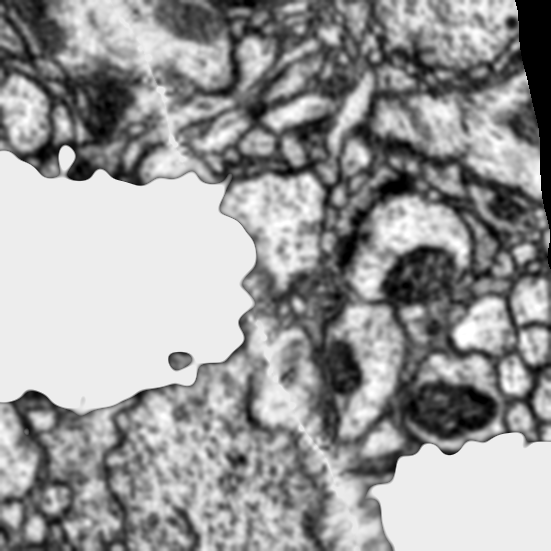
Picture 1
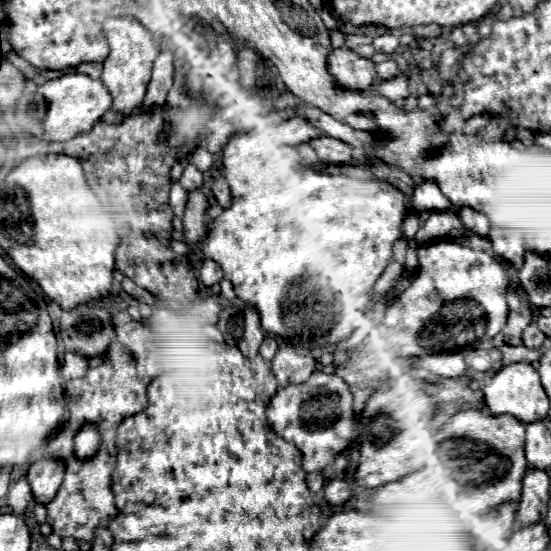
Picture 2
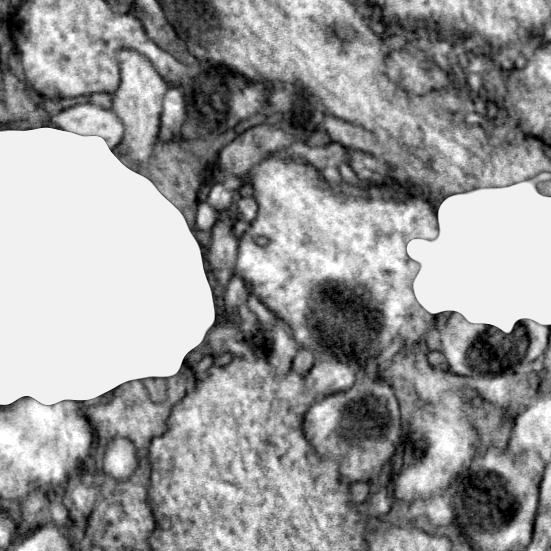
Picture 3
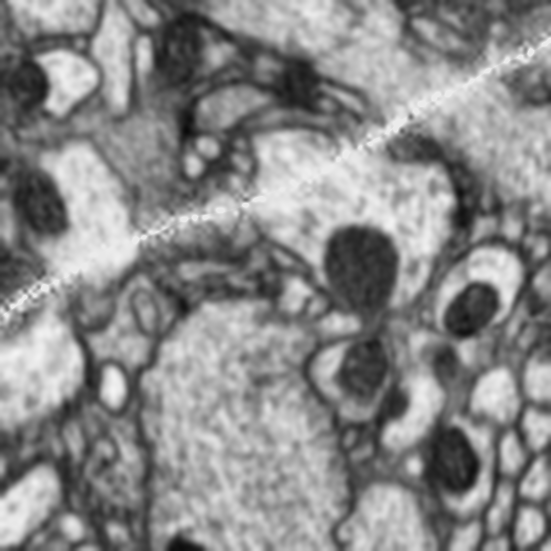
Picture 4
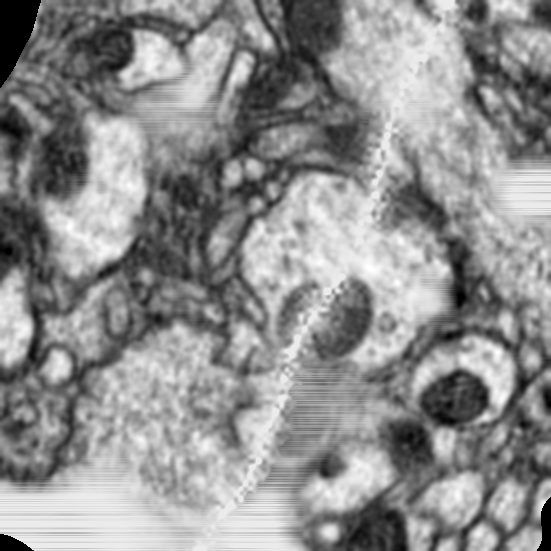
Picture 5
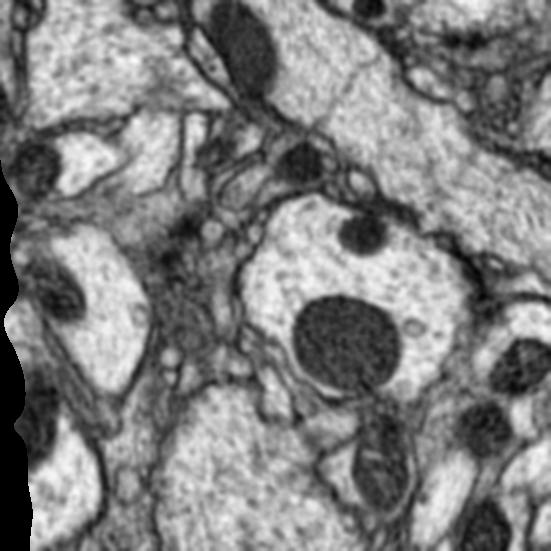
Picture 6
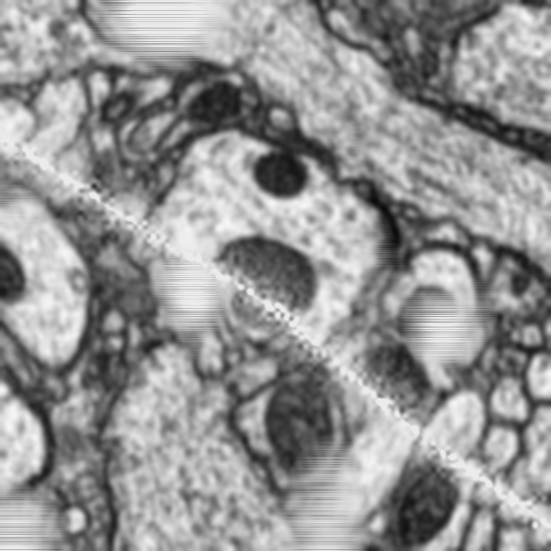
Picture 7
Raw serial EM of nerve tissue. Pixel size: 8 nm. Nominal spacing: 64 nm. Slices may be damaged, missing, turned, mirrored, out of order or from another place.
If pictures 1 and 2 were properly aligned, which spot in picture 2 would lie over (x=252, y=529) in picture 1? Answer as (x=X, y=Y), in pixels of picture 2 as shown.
(x=251, y=519)

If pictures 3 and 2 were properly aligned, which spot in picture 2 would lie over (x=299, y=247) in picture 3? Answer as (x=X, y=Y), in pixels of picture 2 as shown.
(x=271, y=233)

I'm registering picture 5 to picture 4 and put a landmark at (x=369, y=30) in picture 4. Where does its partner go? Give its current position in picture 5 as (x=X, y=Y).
(x=435, y=75)

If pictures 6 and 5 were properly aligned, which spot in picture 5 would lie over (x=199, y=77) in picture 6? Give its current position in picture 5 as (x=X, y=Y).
(x=258, y=18)

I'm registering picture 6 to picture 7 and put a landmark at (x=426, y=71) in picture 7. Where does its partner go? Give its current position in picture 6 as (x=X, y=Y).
(x=507, y=118)

